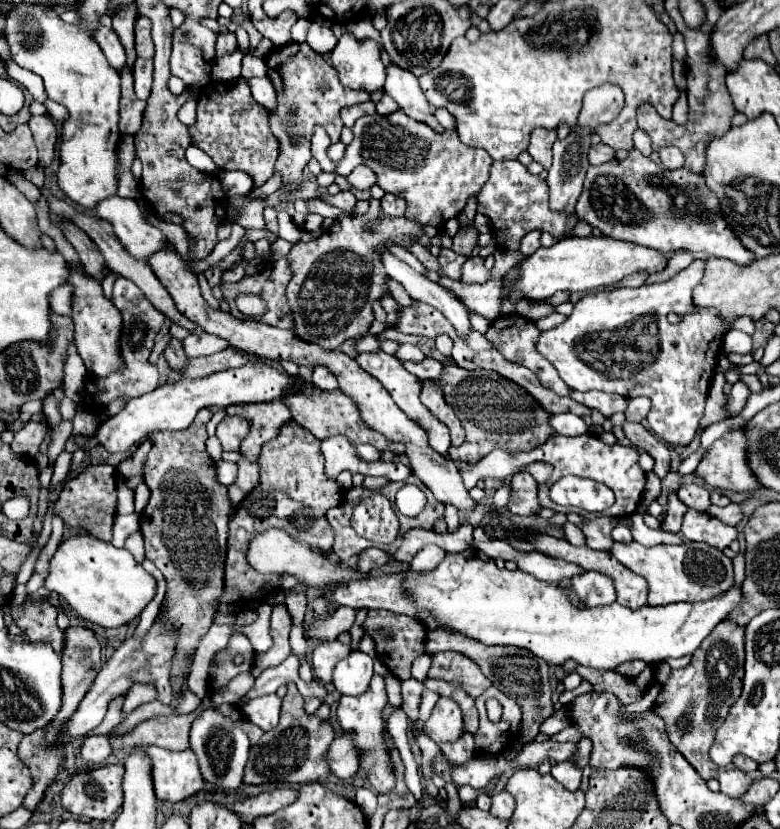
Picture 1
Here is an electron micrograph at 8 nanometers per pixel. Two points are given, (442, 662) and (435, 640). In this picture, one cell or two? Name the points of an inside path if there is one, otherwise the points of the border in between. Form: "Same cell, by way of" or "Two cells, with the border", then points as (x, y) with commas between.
Two cells, with the border (431, 656), (434, 653), (455, 651), (456, 653), (467, 655), (467, 658), (473, 659), (474, 663), (481, 670)

